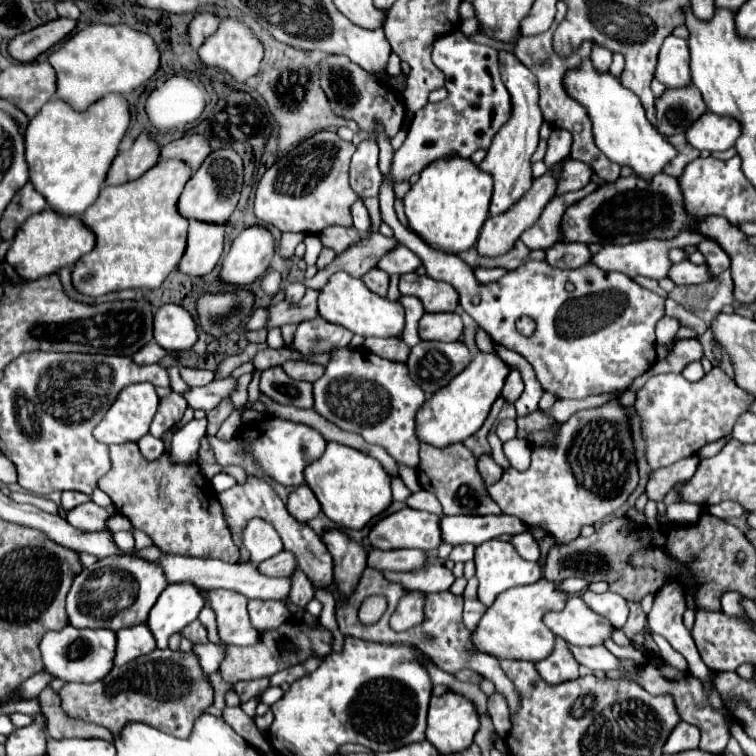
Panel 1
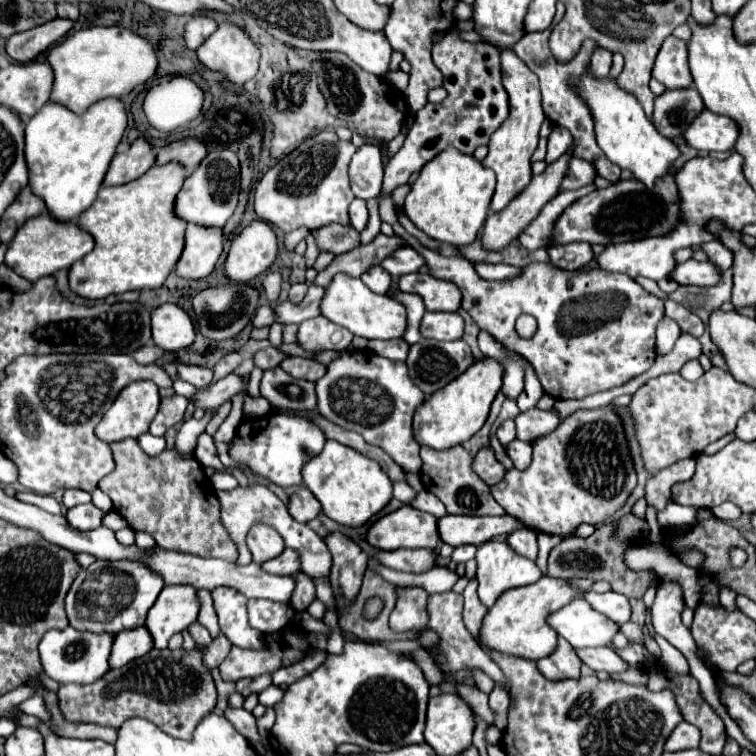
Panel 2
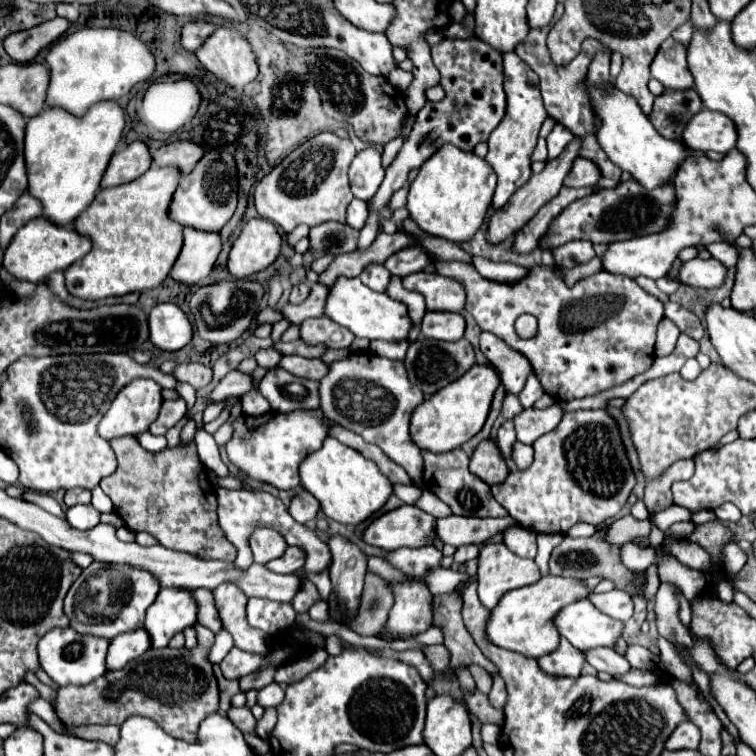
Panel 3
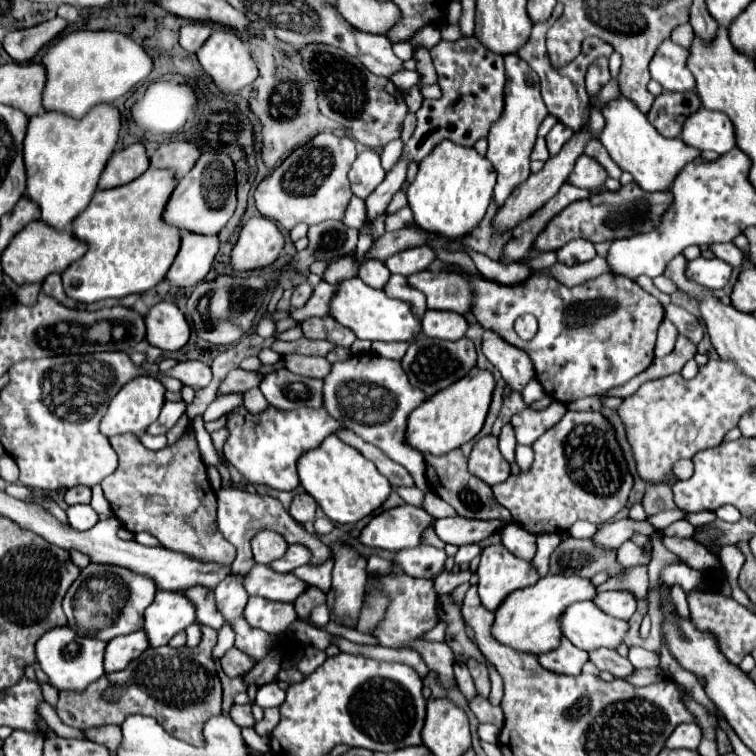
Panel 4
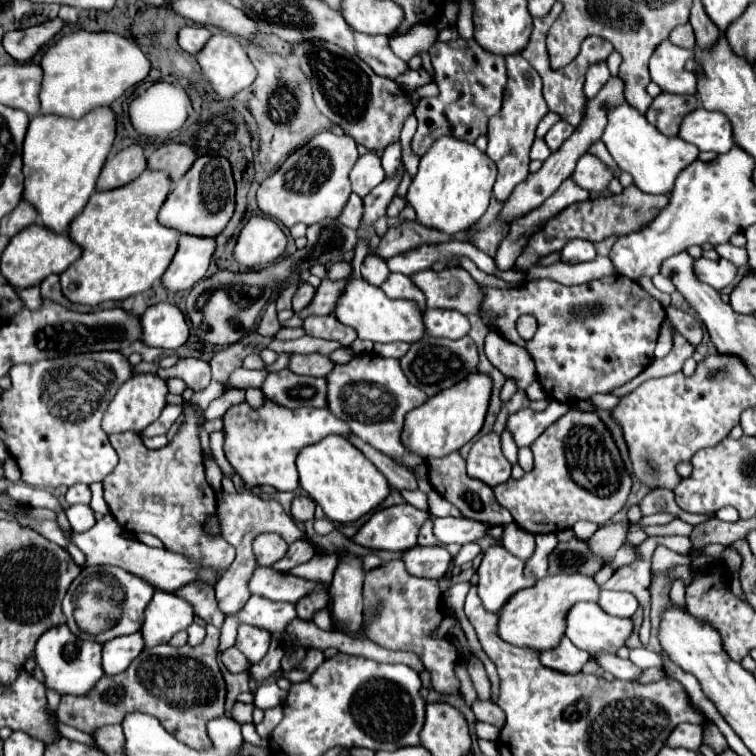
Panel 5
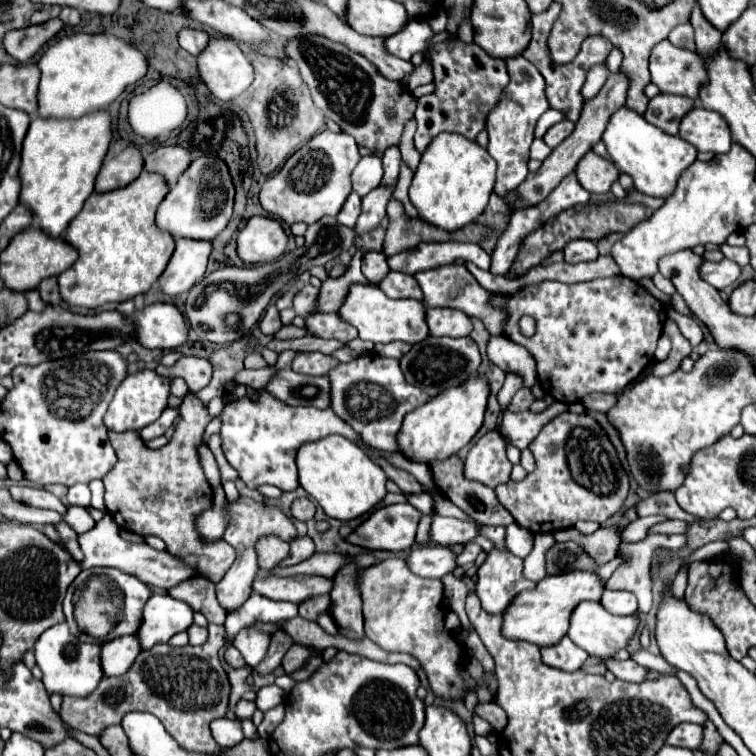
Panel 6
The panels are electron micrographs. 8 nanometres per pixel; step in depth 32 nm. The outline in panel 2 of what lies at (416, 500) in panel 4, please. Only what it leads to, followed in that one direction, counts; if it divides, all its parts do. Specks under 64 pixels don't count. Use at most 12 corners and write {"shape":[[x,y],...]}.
{"shape":[[394,484],[394,496],[410,504],[416,498],[412,486]]}

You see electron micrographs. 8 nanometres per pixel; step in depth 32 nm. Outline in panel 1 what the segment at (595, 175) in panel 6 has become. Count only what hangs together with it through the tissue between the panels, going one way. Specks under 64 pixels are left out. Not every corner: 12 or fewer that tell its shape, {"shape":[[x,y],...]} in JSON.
{"shape":[[568,158],[562,168],[558,192],[584,188],[592,168]]}

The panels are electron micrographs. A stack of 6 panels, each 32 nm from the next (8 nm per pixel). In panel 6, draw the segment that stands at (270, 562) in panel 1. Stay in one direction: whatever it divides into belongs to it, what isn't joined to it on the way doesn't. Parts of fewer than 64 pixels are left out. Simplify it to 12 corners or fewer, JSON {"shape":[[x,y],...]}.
{"shape":[[298,536],[290,542],[288,560],[282,566],[298,564],[314,554],[310,536]]}

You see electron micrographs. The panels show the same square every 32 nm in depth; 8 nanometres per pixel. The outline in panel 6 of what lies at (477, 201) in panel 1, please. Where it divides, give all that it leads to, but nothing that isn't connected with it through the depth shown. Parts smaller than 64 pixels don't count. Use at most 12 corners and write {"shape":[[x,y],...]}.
{"shape":[[442,132],[420,158],[410,200],[456,230],[482,214],[496,162]]}

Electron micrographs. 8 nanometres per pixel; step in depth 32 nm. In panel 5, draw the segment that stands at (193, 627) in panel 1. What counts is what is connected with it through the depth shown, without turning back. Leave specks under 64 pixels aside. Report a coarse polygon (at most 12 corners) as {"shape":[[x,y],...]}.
{"shape":[[220,628],[200,646],[160,644],[88,696],[62,696],[86,734],[154,714],[182,744],[212,746],[224,716]]}

